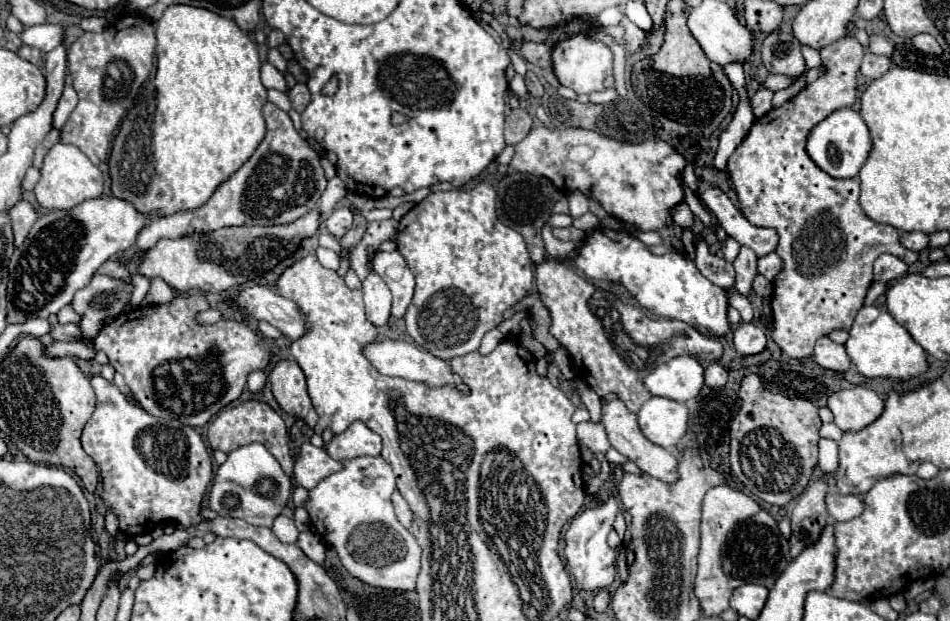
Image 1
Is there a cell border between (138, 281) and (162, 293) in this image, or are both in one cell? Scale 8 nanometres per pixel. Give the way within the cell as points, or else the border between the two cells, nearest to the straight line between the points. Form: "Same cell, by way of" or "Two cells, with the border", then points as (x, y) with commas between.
Two cells, with the border (138, 304), (142, 302), (142, 298), (145, 298), (145, 295), (147, 295), (147, 293), (149, 292), (149, 289), (151, 288), (150, 280)

